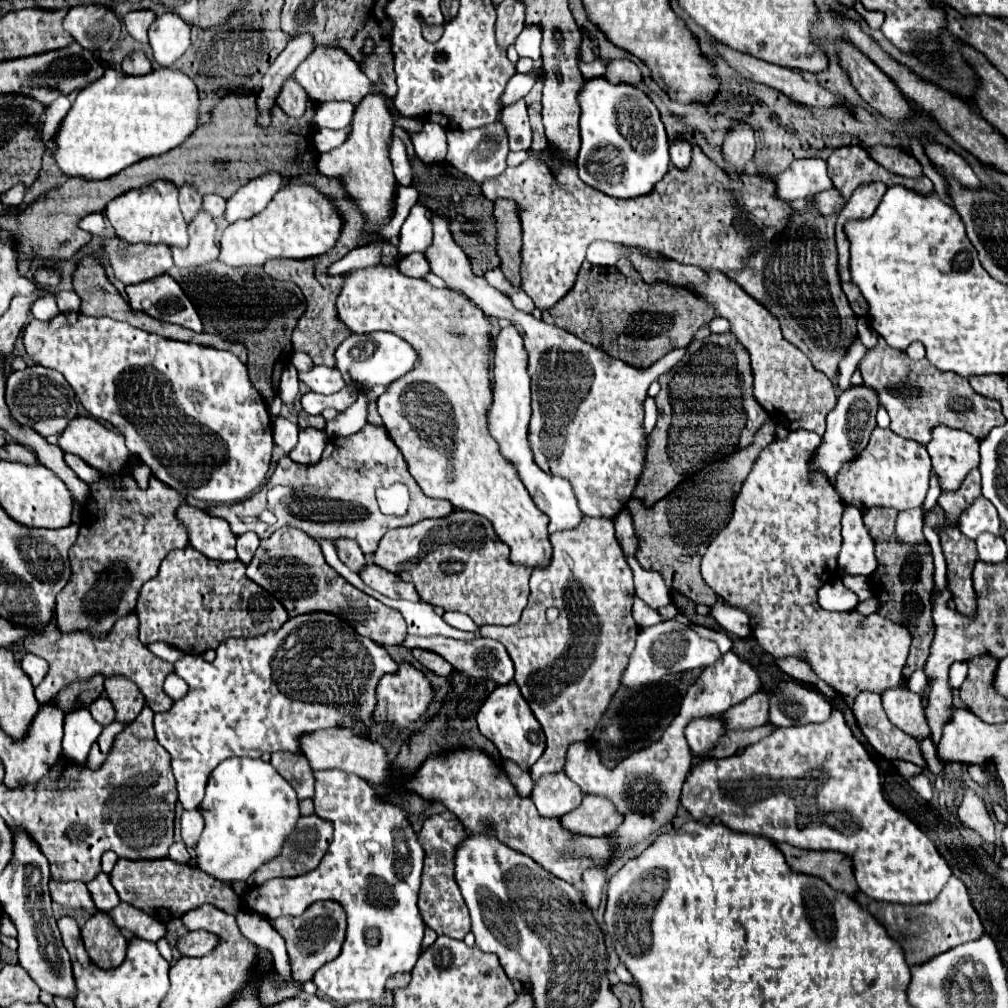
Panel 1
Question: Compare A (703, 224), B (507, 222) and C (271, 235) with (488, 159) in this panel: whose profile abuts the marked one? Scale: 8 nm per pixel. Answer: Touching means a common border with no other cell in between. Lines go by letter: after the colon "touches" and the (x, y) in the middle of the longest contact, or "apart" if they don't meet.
A: touches (492, 177)
B: apart
C: apart

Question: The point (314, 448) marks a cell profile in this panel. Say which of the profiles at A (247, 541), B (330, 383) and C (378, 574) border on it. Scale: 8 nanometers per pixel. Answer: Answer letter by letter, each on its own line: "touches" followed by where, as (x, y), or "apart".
A: apart
B: apart
C: apart

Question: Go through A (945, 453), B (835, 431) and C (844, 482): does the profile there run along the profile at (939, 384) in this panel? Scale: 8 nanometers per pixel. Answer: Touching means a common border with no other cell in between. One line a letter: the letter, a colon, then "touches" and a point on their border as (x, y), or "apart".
A: touches (952, 428)
B: touches (875, 391)
C: touches (906, 437)

